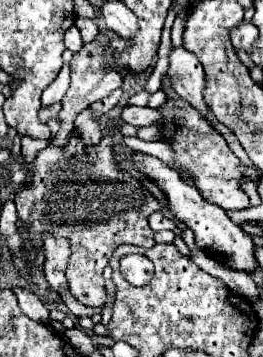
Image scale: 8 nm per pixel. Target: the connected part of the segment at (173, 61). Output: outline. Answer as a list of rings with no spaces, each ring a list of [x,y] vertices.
[[[172,45],[168,75],[172,75],[172,79],[176,79],[176,83],[172,83],[174,91],[182,99],[192,103],[206,117],[208,105],[204,103],[204,97],[202,97],[202,89],[204,89],[206,81],[204,81],[204,71],[202,71],[196,55],[186,51],[184,47]]]

